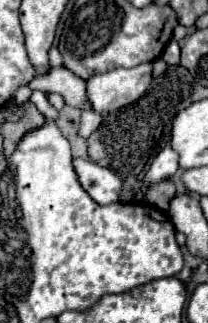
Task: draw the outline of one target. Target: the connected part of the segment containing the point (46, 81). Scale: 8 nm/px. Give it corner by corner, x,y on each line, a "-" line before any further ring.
56,67
48,75
34,77
28,83
28,87
40,89
40,91
50,91
50,93
60,93
64,97
66,105
84,109
84,81
66,67

